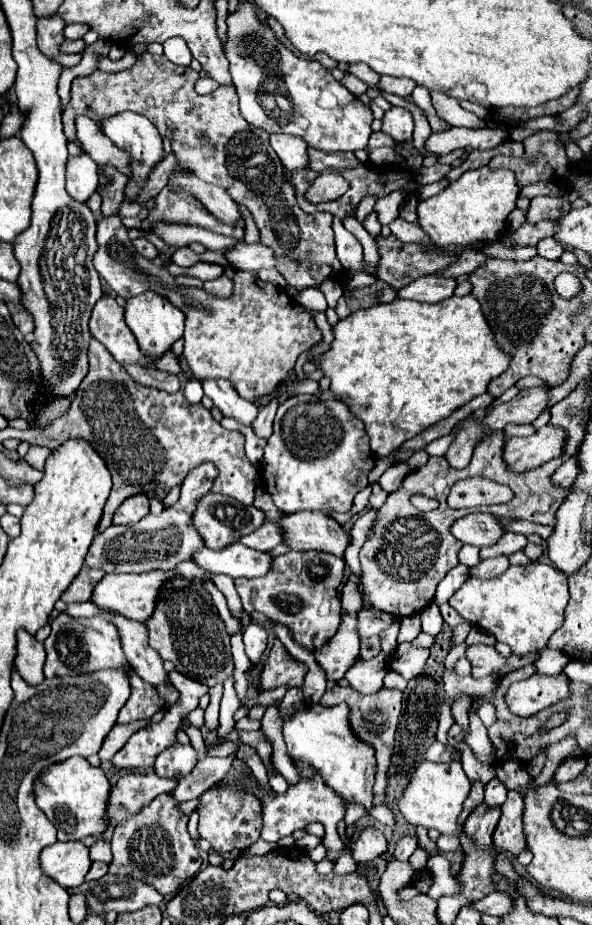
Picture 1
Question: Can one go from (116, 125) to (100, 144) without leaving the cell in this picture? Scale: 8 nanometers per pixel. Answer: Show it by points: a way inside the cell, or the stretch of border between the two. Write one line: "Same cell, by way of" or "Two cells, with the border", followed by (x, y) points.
Two cells, with the border (98, 121), (104, 135), (109, 137), (116, 147), (133, 155), (132, 176), (129, 178)

